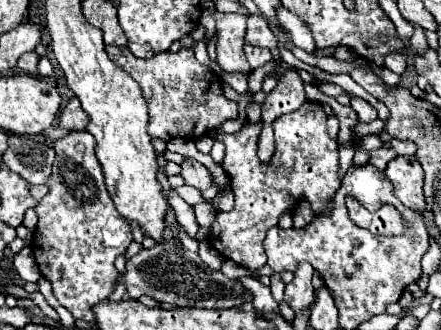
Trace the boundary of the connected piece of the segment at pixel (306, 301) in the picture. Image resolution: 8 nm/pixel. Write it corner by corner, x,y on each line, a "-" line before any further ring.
301,262
301,266
295,270
293,282
285,286
285,302
293,308
293,312
309,310
313,302
313,286
311,286
311,276
313,276
313,266
307,262

